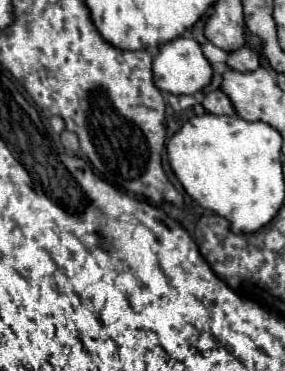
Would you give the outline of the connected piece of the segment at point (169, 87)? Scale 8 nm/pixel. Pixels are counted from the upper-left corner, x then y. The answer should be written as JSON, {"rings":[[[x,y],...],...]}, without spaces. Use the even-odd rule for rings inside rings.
{"rings":[[[178,37],[160,45],[160,51],[152,61],[152,73],[154,73],[154,85],[160,91],[174,95],[194,95],[196,91],[202,91],[210,83],[212,67],[202,55],[200,45],[192,37]]]}

